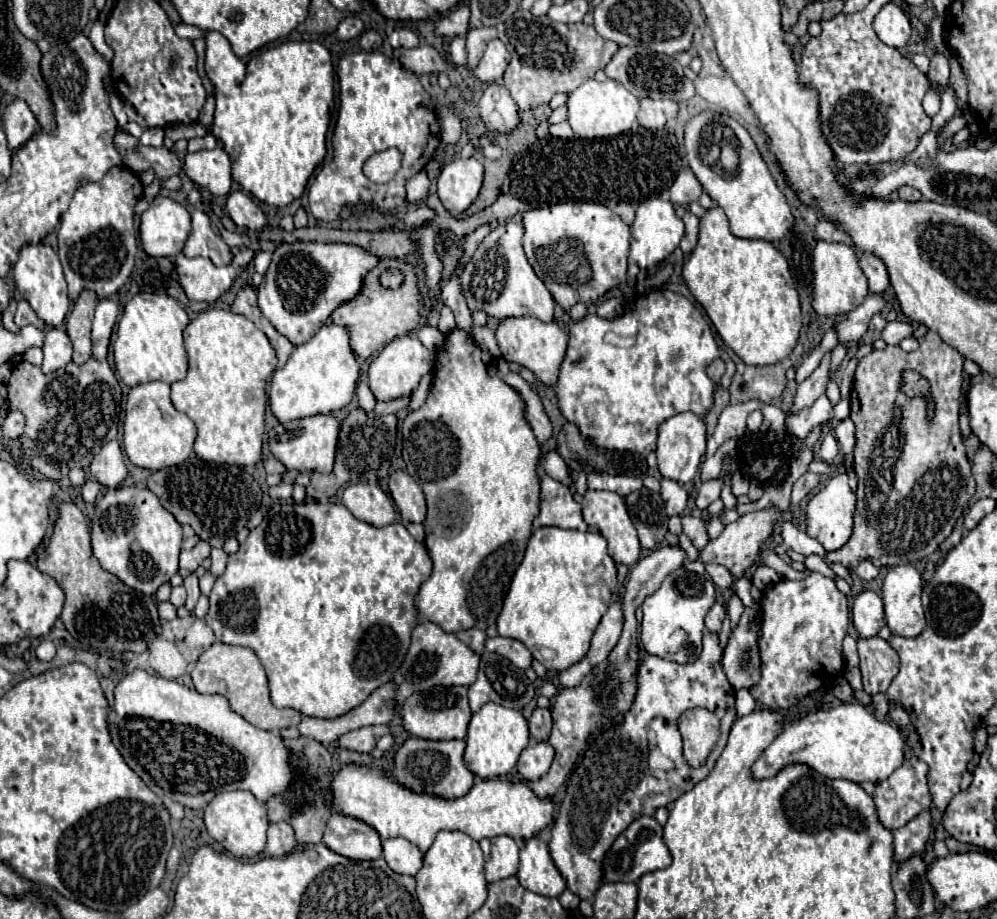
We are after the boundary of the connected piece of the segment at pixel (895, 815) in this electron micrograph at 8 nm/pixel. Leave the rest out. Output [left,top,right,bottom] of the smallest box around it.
[872,751,932,831]

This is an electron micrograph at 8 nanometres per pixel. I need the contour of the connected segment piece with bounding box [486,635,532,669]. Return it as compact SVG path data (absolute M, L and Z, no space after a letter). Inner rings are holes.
M500 635L494 639L486 639L486 651L508 657L508 661L512 661L520 669L528 669L532 663L530 651L516 639L508 639L508 637L500 637Z

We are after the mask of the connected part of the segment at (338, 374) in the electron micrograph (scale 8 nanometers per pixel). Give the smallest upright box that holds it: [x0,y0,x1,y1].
[270,323,360,423]

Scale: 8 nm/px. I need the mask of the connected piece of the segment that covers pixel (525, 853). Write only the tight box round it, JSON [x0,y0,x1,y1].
[516,837,566,897]

